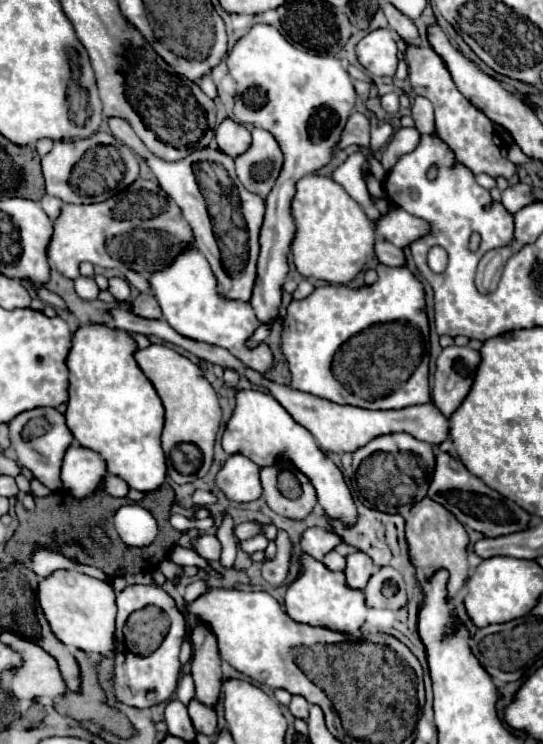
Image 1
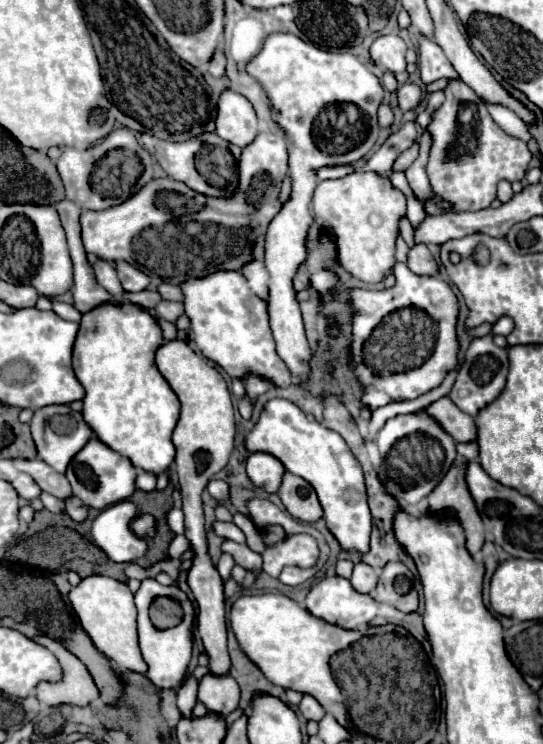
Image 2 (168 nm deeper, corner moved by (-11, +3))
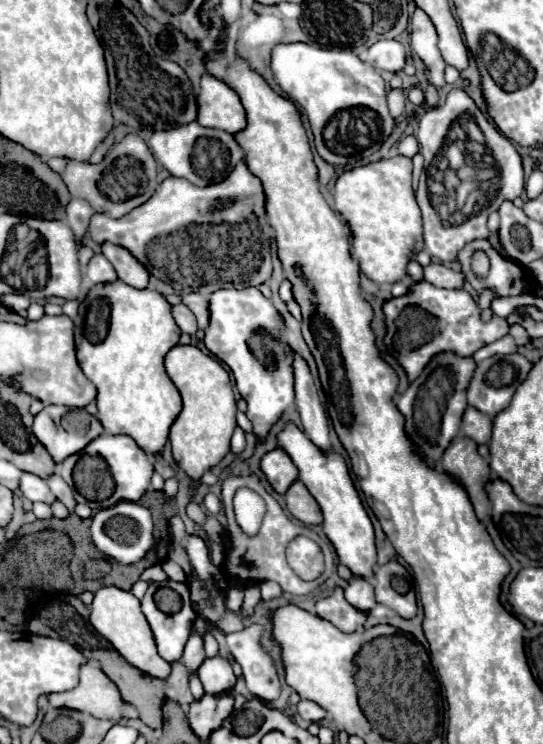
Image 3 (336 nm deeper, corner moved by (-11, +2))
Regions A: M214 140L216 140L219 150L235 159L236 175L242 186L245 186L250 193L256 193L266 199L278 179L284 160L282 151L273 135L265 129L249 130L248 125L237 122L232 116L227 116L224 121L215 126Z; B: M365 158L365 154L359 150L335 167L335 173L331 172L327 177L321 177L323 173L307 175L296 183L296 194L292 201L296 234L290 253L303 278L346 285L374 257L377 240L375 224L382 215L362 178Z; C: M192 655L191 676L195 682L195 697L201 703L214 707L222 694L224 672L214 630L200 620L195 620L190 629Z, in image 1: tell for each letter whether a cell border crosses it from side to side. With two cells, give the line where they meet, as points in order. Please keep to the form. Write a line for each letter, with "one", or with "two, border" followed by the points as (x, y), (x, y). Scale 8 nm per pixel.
A: two, border (251, 130), (249, 146), (234, 158)
B: two, border (330, 174), (361, 206), (366, 216), (374, 224)
C: one

